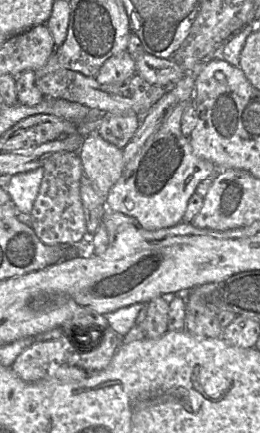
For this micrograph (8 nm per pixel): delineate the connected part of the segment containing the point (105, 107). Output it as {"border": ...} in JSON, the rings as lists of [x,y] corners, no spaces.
{"border":[[[55,51],[46,64],[35,71],[35,82],[44,98],[57,98],[76,102],[99,113],[135,113],[140,121],[142,121],[142,116],[166,93],[165,88],[149,84],[137,73],[122,82],[100,84],[97,82],[96,77],[88,77],[64,68],[60,64]]]}

